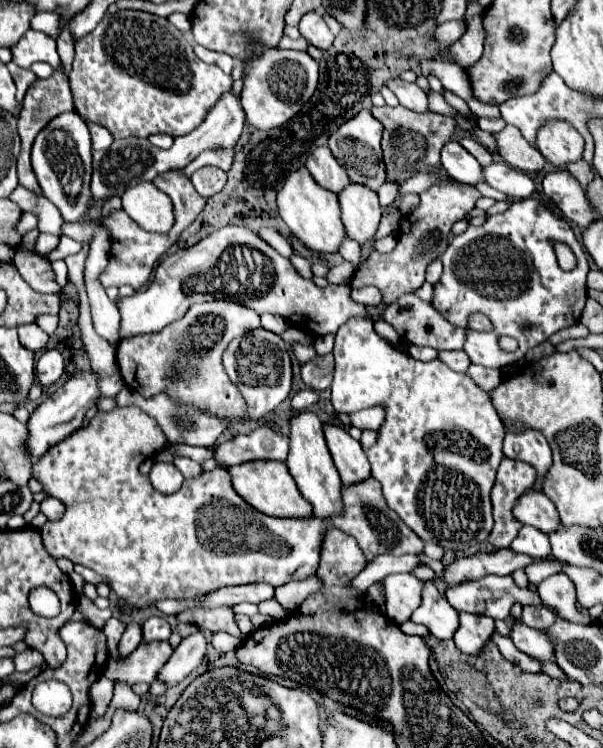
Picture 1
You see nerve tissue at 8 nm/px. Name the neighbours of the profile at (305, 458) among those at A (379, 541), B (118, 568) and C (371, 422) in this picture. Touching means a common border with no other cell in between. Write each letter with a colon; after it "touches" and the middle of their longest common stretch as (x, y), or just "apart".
A: touches (342, 504)
B: touches (321, 518)
C: apart

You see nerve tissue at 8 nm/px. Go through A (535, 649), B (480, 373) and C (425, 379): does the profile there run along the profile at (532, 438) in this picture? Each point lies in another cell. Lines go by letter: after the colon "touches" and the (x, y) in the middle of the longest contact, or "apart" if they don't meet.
A: apart
B: apart
C: touches (502, 444)

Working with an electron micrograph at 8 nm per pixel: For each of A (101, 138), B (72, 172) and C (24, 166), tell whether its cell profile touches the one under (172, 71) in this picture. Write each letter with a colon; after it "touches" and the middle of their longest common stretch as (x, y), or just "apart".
A: touches (103, 127)
B: touches (79, 115)
C: touches (71, 92)

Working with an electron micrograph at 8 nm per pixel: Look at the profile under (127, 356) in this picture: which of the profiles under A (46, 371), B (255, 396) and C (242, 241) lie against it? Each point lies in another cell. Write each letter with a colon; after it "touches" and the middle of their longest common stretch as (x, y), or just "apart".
A: apart
B: touches (227, 374)
C: touches (185, 314)

